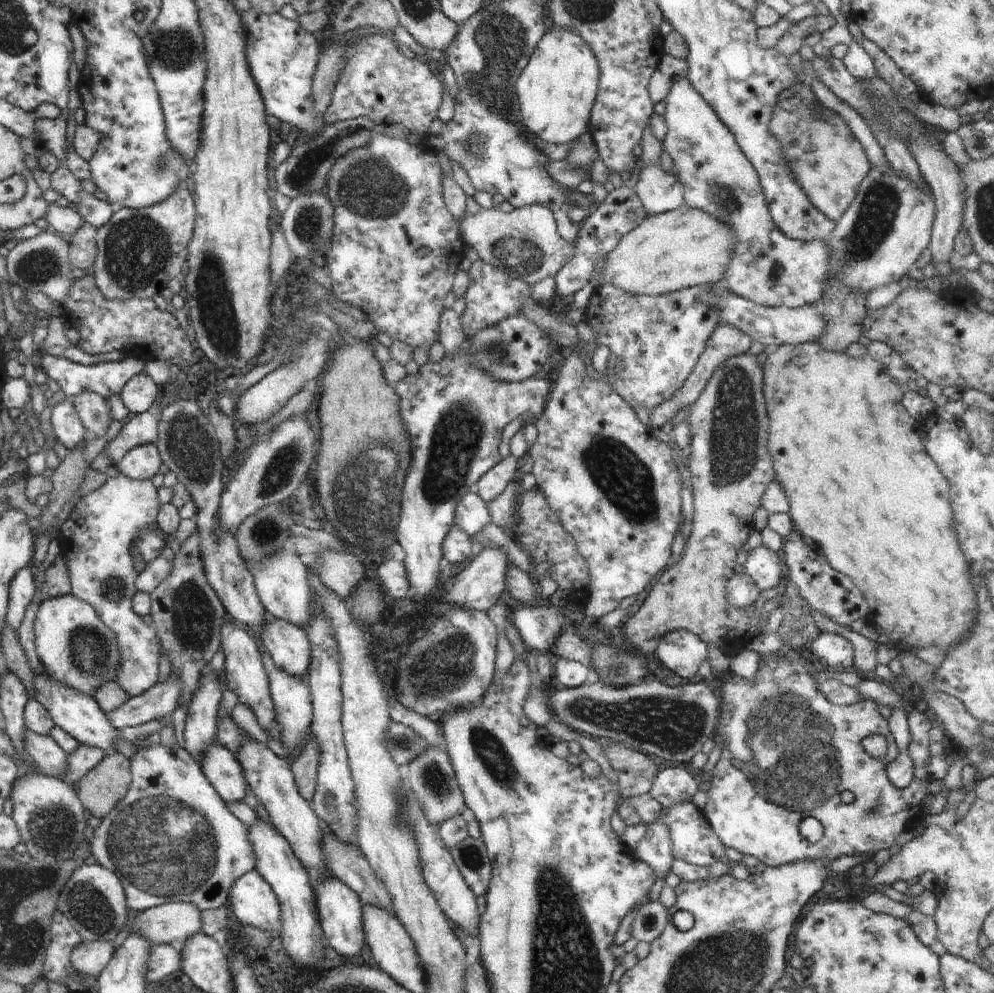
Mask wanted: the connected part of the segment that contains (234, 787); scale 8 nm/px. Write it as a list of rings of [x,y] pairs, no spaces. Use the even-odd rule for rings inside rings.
[[[217,740],[202,753],[199,764],[208,782],[225,802],[243,801],[246,796],[246,779],[240,763],[226,747]]]

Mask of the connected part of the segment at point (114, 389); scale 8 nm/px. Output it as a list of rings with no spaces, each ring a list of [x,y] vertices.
[[[42,350],[40,353],[42,356],[41,370],[44,370],[49,378],[53,378],[67,396],[79,395],[81,392],[88,391],[99,394],[103,399],[108,399],[114,394],[120,394],[124,385],[134,376],[140,373],[145,373],[144,363],[142,359],[136,357],[126,356],[121,361],[102,361],[95,365],[82,365],[71,361],[71,359],[57,357],[55,355],[49,355]]]

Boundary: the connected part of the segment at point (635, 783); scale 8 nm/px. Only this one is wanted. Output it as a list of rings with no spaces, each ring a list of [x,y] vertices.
[[[601,739],[600,742],[602,742],[603,752],[606,758],[608,758],[612,768],[618,772],[619,790],[622,790],[620,798],[627,798],[628,800],[631,797],[638,796],[647,791],[649,789],[648,783],[652,782],[655,774],[658,772],[654,762],[643,752],[638,752],[626,745],[604,739]]]

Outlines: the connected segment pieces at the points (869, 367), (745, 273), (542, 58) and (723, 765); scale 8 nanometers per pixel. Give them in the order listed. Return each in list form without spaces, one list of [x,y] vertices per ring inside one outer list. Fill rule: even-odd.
[[[818,341],[794,346],[782,345],[770,350],[765,364],[761,367],[764,379],[763,395],[769,420],[766,446],[772,459],[775,479],[785,490],[789,500],[788,514],[795,528],[816,542],[832,568],[854,581],[868,605],[866,620],[879,627],[889,637],[898,638],[916,649],[930,645],[946,649],[961,641],[969,635],[969,630],[973,629],[973,624],[977,621],[977,598],[973,584],[969,581],[969,563],[953,530],[949,482],[924,448],[922,436],[915,427],[918,418],[910,417],[902,405],[902,389],[891,380],[887,374],[888,368],[886,370],[883,367],[880,361],[870,356],[855,359],[845,351],[826,350]]]
[[[687,78],[676,79],[663,102],[668,126],[663,144],[676,164],[685,203],[724,221],[735,236],[735,254],[722,280],[726,288],[765,307],[801,307],[822,300],[830,276],[830,247],[818,239],[793,241],[782,234],[768,210],[752,163]]]
[[[549,26],[530,55],[528,64],[522,69],[515,84],[515,91],[521,108],[519,120],[522,126],[527,128],[527,132],[552,144],[575,141],[584,133],[588,133],[591,108],[599,91],[599,60],[579,34]]]
[[[783,651],[761,656],[759,658],[759,668],[754,676],[754,680],[739,677],[735,673],[728,674],[728,678],[724,680],[719,694],[721,698],[719,721],[712,738],[716,745],[720,744],[720,746],[722,746],[722,753],[716,766],[714,766],[713,772],[707,777],[710,783],[710,789],[707,791],[708,801],[702,813],[707,818],[709,826],[714,829],[716,836],[725,847],[734,848],[734,850],[738,850],[738,852],[741,852],[743,855],[750,854],[750,856],[755,856],[760,860],[760,864],[771,867],[810,859],[828,859],[831,861],[841,856],[858,856],[859,854],[868,854],[868,852],[874,852],[876,854],[876,852],[878,853],[880,850],[888,850],[894,840],[898,838],[899,834],[913,828],[921,822],[925,816],[922,808],[922,798],[929,794],[930,783],[935,779],[927,771],[927,760],[932,757],[928,748],[931,741],[928,738],[928,730],[932,728],[932,724],[925,714],[921,714],[914,708],[908,710],[907,723],[909,724],[912,737],[908,754],[910,758],[912,758],[914,765],[914,777],[907,787],[903,789],[894,787],[886,775],[886,764],[892,760],[896,760],[899,751],[889,727],[889,720],[880,714],[878,710],[879,705],[868,699],[862,699],[851,705],[835,705],[833,702],[830,702],[830,700],[824,696],[824,693],[819,691],[819,682],[817,678],[814,677],[813,672],[815,670],[812,668],[812,664],[806,664],[806,661],[809,660],[808,654],[806,651],[798,651],[798,653],[801,657],[796,658],[796,660],[787,658]],[[872,734],[880,734],[880,736],[884,736],[888,741],[888,751],[884,762],[872,757],[864,747],[862,747],[862,739],[866,738],[866,736],[872,736]],[[809,816],[816,818],[816,820],[822,824],[822,828],[824,828],[822,838],[815,843],[811,843],[802,837],[802,834],[798,831],[798,825],[802,822],[802,819],[808,818]]]

